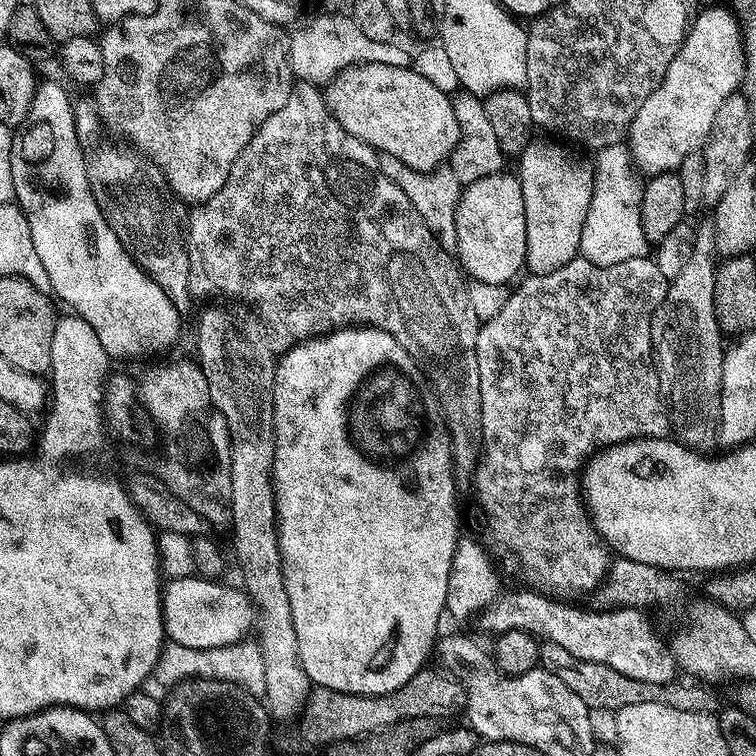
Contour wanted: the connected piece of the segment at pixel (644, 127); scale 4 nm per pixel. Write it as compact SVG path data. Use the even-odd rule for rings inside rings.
M728 6L695 13L674 62L650 98L642 102L626 143L635 163L648 176L683 169L684 159L703 149L722 102L737 95L744 76L744 33L736 18L737 13Z

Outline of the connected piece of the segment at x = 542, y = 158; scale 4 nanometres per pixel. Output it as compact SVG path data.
M529 139L528 145L518 153L520 160L520 185L522 186L522 206L526 206L526 268L529 273L541 276L550 274L566 266L566 262L581 255L582 228L590 211L590 202L594 195L595 167L580 156L571 152L559 139Z

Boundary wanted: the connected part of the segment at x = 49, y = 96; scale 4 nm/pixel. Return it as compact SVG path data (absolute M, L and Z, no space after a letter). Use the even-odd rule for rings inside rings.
M52 80L45 84L44 81L37 83L26 117L27 123L32 123L36 128L21 127L12 142L10 174L14 174L14 203L22 210L22 214L26 214L26 222L30 222L34 251L38 253L38 259L50 277L55 299L65 300L75 315L94 326L94 334L98 334L98 342L102 342L102 350L106 350L109 358L113 361L140 360L143 356L156 356L175 342L180 312L158 286L158 282L151 280L136 264L114 230L110 230L102 210L98 210L98 202L94 202L94 194L86 178L86 162L78 134L74 130L73 103L73 97L68 97L62 85Z

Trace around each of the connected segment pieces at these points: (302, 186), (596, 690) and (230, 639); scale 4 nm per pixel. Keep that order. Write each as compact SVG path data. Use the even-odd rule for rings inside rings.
M297 83L292 89L290 98L286 98L286 106L270 114L270 118L262 122L254 138L250 138L242 154L238 154L222 190L218 190L218 194L214 194L209 200L199 201L189 211L188 290L193 297L196 297L212 296L219 288L225 288L226 291L233 292L234 295L244 299L241 301L254 306L260 319L264 321L273 345L280 350L293 348L301 340L322 336L325 332L333 331L334 326L371 326L390 334L414 359L420 361L421 365L427 366L427 375L438 391L444 418L452 433L452 450L455 459L471 461L480 451L482 438L482 382L478 382L478 354L476 353L482 321L470 306L468 280L459 263L454 259L453 253L445 250L436 241L436 236L426 226L422 214L414 210L410 198L406 198L406 194L402 194L402 190L398 190L398 186L394 186L394 182L386 178L386 174L380 169L380 161L381 157L376 149L354 138L354 134L350 134L337 122L328 108L325 93L317 85Z
M549 640L540 644L539 667L562 678L562 682L566 682L566 686L570 686L570 690L574 690L574 694L578 694L578 698L582 698L582 702L586 702L589 709L605 708L608 714L614 714L618 709L626 706L638 706L638 702L658 702L662 706L674 706L674 710L690 710L691 712L715 713L718 708L716 696L712 693L715 691L709 690L699 683L651 684L650 682L638 682L634 678L626 678L626 674L618 674L618 670L610 670L610 666L605 664L595 664L586 662L582 658L574 658L574 654L570 654L570 650L562 650L562 646Z
M197 575L168 580L161 597L165 637L173 644L191 649L216 649L241 643L255 627L256 608L247 593L236 588Z

